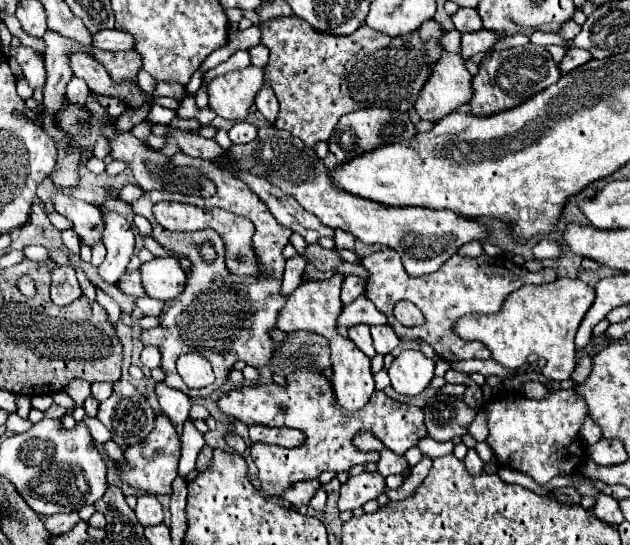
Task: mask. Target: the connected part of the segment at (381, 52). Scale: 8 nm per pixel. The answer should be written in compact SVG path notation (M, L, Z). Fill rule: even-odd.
M281 17L261 23L261 43L271 51L269 63L265 67L265 77L279 101L275 127L287 129L313 149L317 141L327 141L341 115L347 115L351 111L363 107L409 111L415 105L421 87L425 85L435 61L443 51L439 45L441 33L443 29L433 19L425 21L419 29L415 29L415 33L407 33L407 37L387 37L383 33L375 33L375 29L367 29L367 25L359 27L347 37L335 37L327 33L317 33L299 17Z

